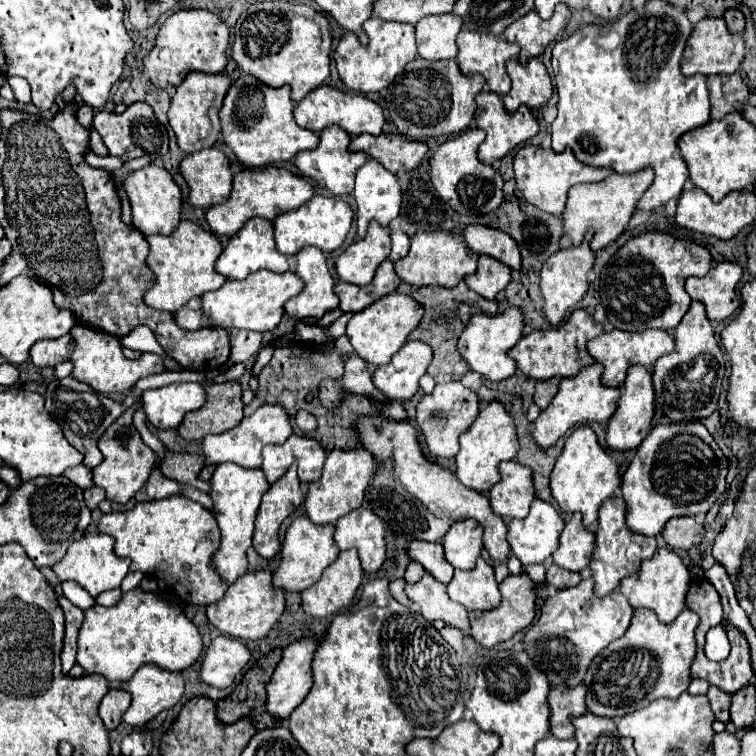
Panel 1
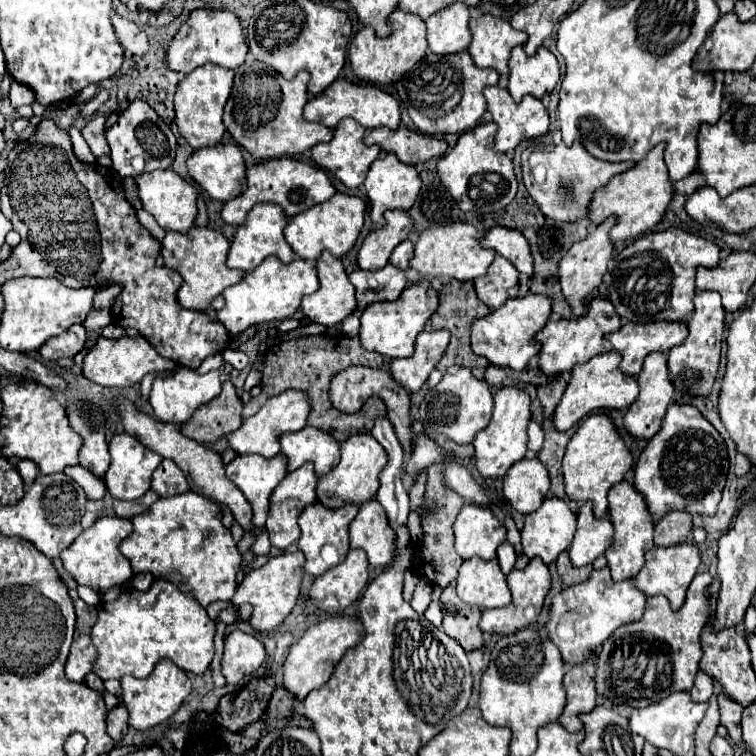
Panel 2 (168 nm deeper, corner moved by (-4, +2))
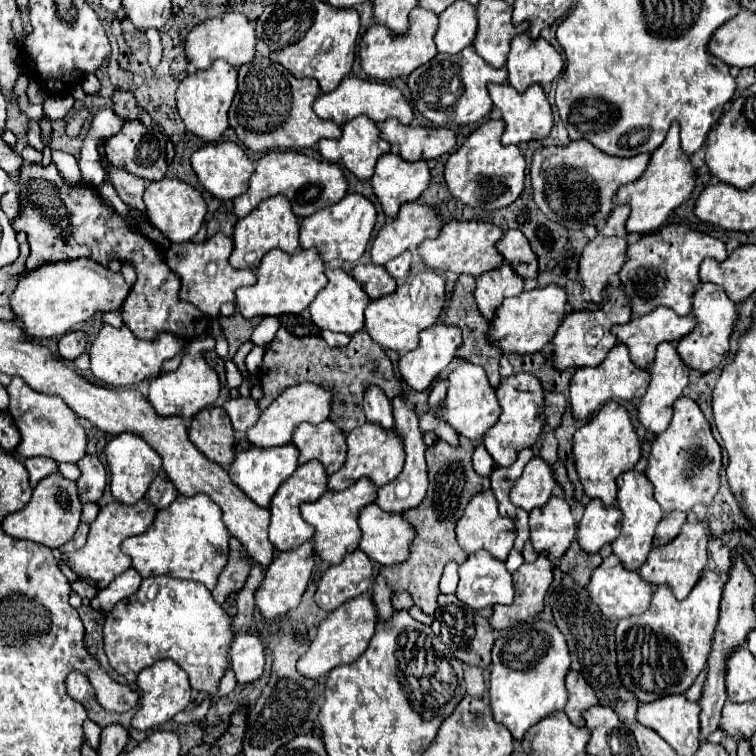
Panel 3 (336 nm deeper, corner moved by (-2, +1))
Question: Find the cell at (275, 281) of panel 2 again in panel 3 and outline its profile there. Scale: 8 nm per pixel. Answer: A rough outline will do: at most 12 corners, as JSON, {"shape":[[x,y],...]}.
{"shape":[[314,249],[264,255],[244,319],[300,313],[326,287]]}

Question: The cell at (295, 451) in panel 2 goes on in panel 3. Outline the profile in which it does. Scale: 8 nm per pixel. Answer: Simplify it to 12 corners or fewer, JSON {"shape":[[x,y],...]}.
{"shape":[[332,421],[300,423],[292,445],[300,465],[328,475],[346,461],[346,437]]}

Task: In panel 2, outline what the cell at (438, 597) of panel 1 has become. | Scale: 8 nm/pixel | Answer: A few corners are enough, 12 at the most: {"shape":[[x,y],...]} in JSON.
{"shape":[[452,586],[442,592],[442,630],[466,652],[484,646],[480,608]]}

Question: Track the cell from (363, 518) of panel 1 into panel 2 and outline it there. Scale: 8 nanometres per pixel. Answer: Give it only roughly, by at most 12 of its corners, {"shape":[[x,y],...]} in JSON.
{"shape":[[378,500],[360,506],[350,546],[374,568],[392,560],[396,532]]}

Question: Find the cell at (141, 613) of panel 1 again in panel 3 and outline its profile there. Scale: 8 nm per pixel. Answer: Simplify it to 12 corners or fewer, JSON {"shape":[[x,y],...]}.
{"shape":[[148,577],[104,621],[120,675],[172,659],[214,695],[232,617],[196,581]]}

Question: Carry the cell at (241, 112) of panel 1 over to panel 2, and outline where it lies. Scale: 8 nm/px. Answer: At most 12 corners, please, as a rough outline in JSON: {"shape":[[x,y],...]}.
{"shape":[[248,60],[226,130],[260,160],[330,142],[306,122],[306,70],[286,80]]}

